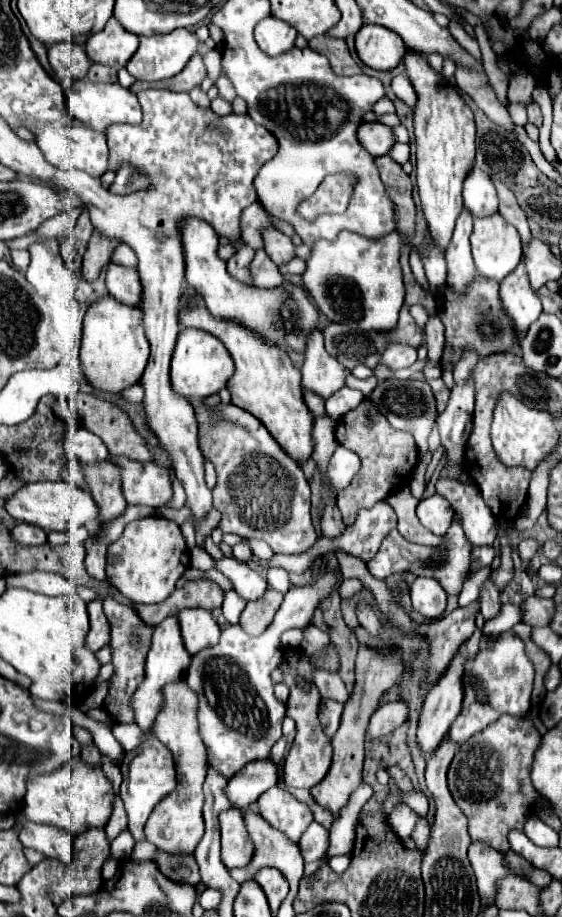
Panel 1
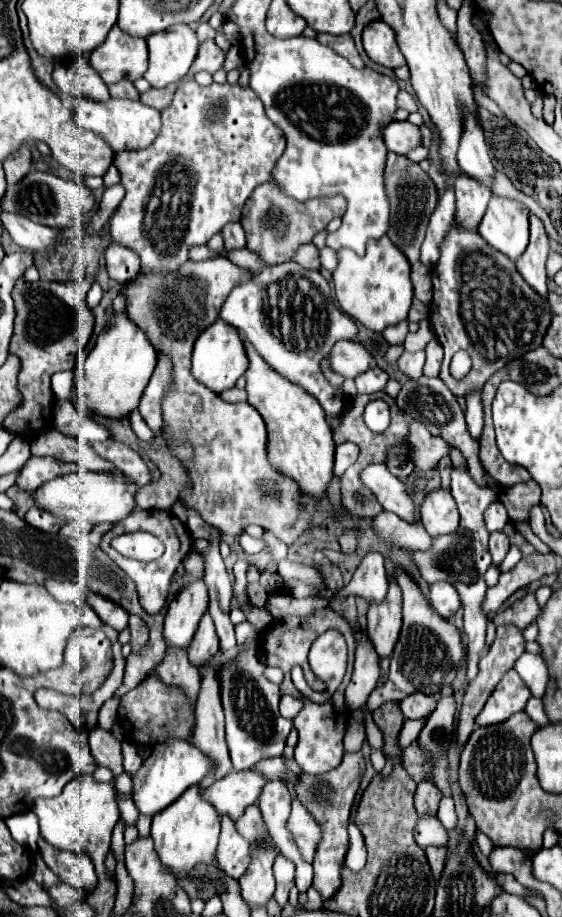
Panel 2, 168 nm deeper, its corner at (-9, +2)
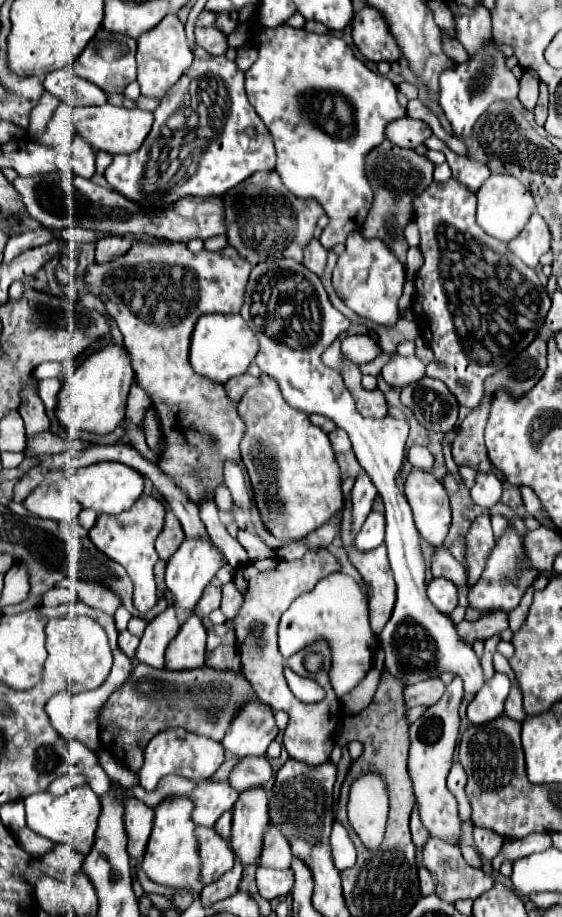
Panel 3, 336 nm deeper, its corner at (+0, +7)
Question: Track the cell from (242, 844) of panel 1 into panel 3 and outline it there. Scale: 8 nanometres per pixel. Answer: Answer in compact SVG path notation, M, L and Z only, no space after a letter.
M195 827L195 837L201 859L199 879L203 885L209 885L233 867L233 851L229 849L229 843L221 839L213 829Z

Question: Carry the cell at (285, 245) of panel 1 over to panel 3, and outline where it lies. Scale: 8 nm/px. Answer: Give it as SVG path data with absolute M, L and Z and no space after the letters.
M313 239L307 247L305 247L305 261L303 261L303 265L309 269L309 271L313 271L315 275L323 275L323 271L325 271L325 265L327 265L327 249L317 241L317 239Z

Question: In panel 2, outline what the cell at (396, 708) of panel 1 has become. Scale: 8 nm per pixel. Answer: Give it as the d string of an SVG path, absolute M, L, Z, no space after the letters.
M426 694L406 696L400 702L400 710L402 710L404 718L412 718L412 720L418 720L418 718L432 714L434 708L436 708L436 700L432 696L426 696Z

